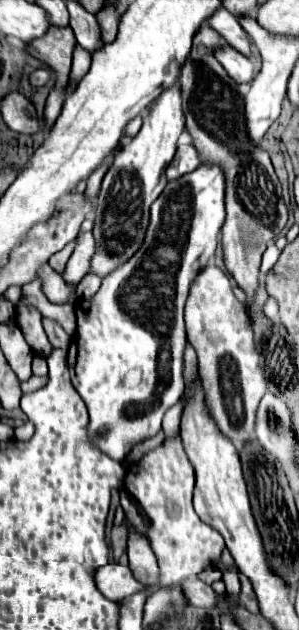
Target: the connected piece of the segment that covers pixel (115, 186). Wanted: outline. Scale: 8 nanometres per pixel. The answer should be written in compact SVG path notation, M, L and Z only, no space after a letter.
M179 82L163 90L147 114L143 114L143 126L139 134L121 148L113 164L109 166L99 200L97 200L97 218L95 218L95 242L97 250L91 260L91 272L107 276L117 264L123 264L145 238L145 228L149 224L149 206L163 192L167 184L165 170L175 156L177 138L185 130L185 116L181 106L181 86Z

